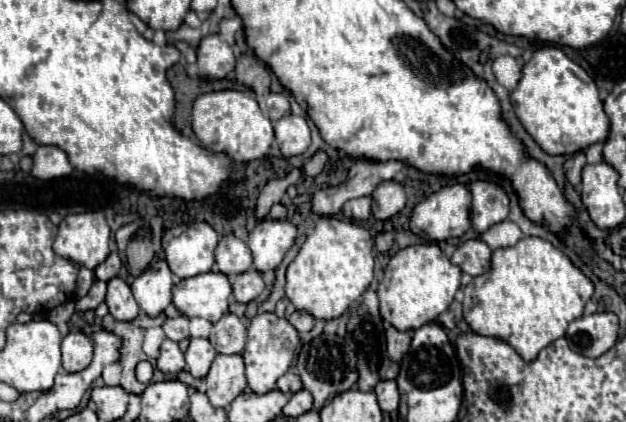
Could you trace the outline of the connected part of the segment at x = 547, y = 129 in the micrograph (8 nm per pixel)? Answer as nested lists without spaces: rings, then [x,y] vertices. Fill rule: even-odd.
[[[555,45],[539,48],[523,66],[523,76],[511,92],[511,104],[523,128],[551,156],[581,152],[595,142],[605,142],[609,134],[609,118],[603,112],[595,82]]]

